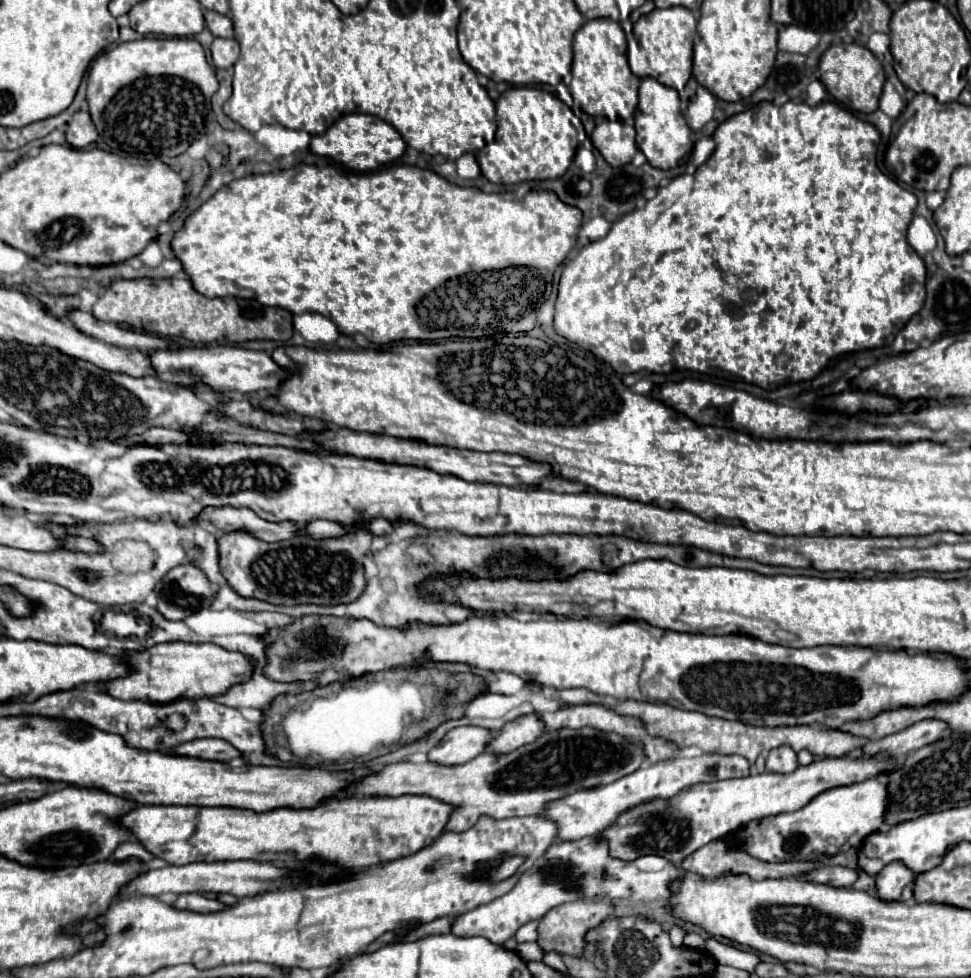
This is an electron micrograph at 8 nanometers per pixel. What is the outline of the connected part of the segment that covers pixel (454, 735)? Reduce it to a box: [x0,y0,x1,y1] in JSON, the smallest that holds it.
[428,725,492,765]

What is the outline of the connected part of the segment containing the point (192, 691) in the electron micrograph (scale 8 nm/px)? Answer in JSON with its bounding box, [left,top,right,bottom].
[106,643,254,703]

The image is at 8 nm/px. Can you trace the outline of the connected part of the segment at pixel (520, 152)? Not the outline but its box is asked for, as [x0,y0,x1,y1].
[476,87,588,183]

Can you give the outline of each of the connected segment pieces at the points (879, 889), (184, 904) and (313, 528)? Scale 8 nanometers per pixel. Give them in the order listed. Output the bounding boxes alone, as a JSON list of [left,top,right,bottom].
[[876,861,914,901],[174,893,226,911],[306,519,348,539]]

